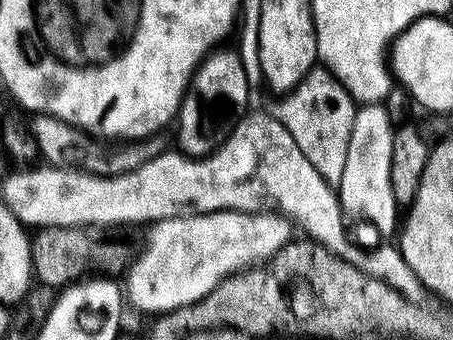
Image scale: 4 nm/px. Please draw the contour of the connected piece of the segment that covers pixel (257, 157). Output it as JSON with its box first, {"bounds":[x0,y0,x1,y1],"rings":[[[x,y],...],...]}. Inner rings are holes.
{"bounds":[58,111,428,304],"rings":[[[269,111],[249,112],[241,117],[243,120],[235,126],[234,133],[231,136],[229,133],[208,156],[191,158],[177,150],[163,150],[151,155],[138,168],[119,176],[96,176],[83,171],[78,180],[74,180],[74,176],[66,176],[66,184],[58,180],[58,188],[66,188],[66,196],[62,196],[66,216],[74,216],[76,226],[149,226],[160,220],[170,220],[173,216],[204,212],[266,214],[269,208],[279,208],[311,236],[307,237],[315,245],[323,244],[328,251],[338,252],[334,254],[346,263],[353,264],[367,276],[386,281],[412,303],[422,304],[428,296],[426,287],[418,281],[412,266],[404,262],[397,247],[393,243],[382,244],[370,253],[353,248],[346,241],[346,232],[342,229],[343,217],[337,191],[300,152],[292,134],[270,116]],[[86,188],[94,188],[94,200],[82,200],[82,192],[86,192]],[[82,208],[86,208],[85,215],[82,215]]]}

